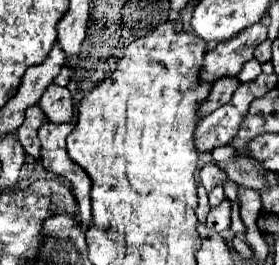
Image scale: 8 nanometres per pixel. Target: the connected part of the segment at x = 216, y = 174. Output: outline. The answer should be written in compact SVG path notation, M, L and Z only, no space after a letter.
M206 164L202 170L200 170L200 184L206 188L207 192L210 192L214 186L218 184L224 184L228 180L228 174L220 168L216 168L214 164Z

